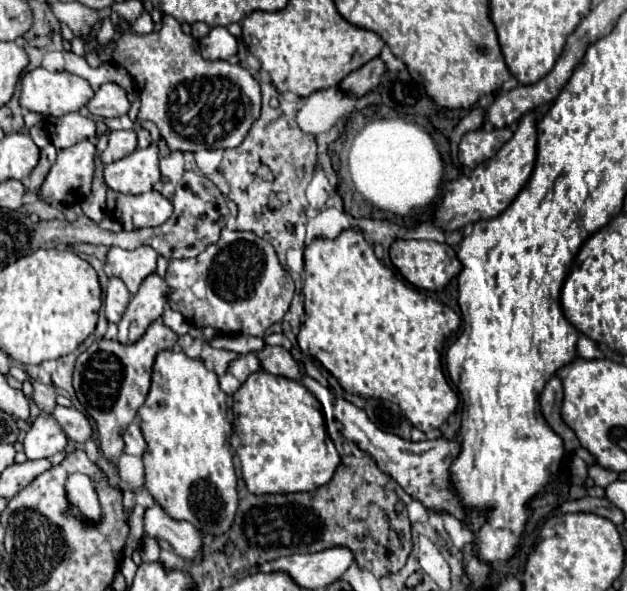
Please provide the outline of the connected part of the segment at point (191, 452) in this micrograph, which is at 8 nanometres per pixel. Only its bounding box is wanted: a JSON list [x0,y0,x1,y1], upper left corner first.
[140,350,238,536]

